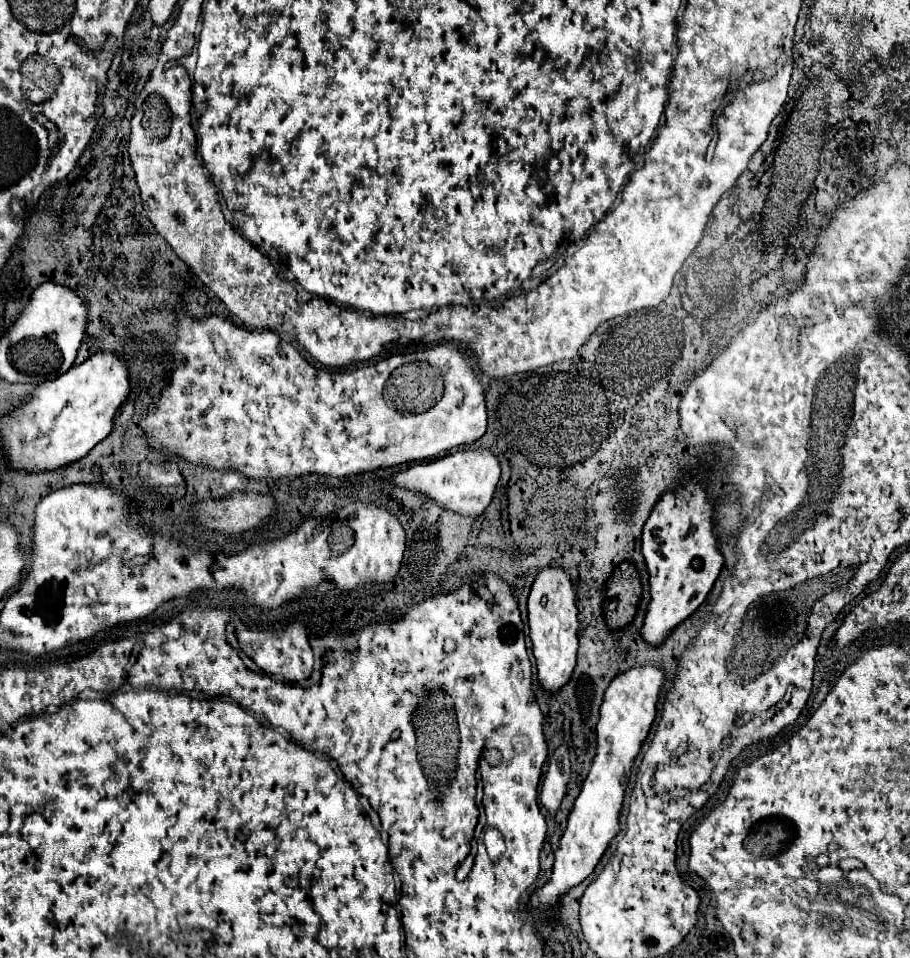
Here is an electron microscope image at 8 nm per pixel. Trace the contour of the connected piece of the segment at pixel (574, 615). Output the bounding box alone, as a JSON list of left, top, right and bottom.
[529,568,579,690]

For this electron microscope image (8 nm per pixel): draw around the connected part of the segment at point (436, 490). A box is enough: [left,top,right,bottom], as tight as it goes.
[393,448,501,516]

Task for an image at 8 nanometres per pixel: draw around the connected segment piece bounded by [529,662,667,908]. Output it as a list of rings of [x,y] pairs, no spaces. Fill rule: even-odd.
[[[649,662],[621,672],[619,676],[613,678],[609,688],[605,690],[601,718],[597,724],[597,754],[583,782],[581,794],[577,796],[573,810],[569,814],[567,830],[561,836],[561,846],[555,852],[551,880],[531,896],[529,906],[555,908],[559,904],[561,894],[583,882],[595,870],[609,842],[619,832],[619,810],[629,782],[629,772],[655,720],[659,694],[665,686],[665,680],[667,680],[665,670]]]

